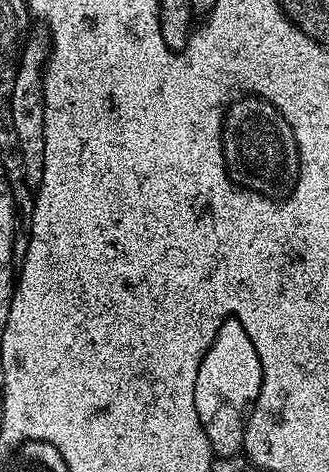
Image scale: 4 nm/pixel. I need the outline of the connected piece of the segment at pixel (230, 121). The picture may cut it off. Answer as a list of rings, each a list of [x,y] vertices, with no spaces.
[[[239,96],[226,107],[223,116],[223,155],[227,175],[235,181],[236,186],[243,186],[246,190],[267,192],[270,191],[270,186],[275,186],[278,182],[290,183],[299,173],[299,149],[295,144],[295,133],[277,112],[277,108],[264,98]]]

